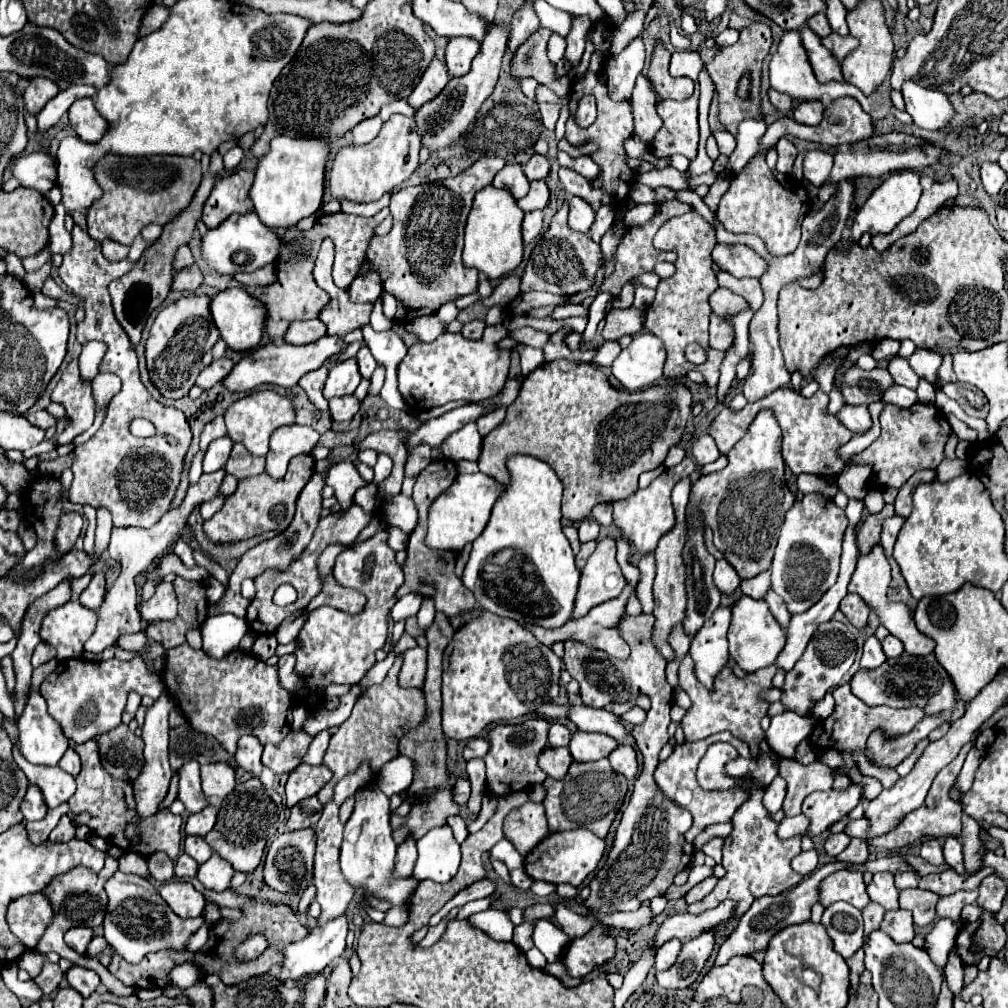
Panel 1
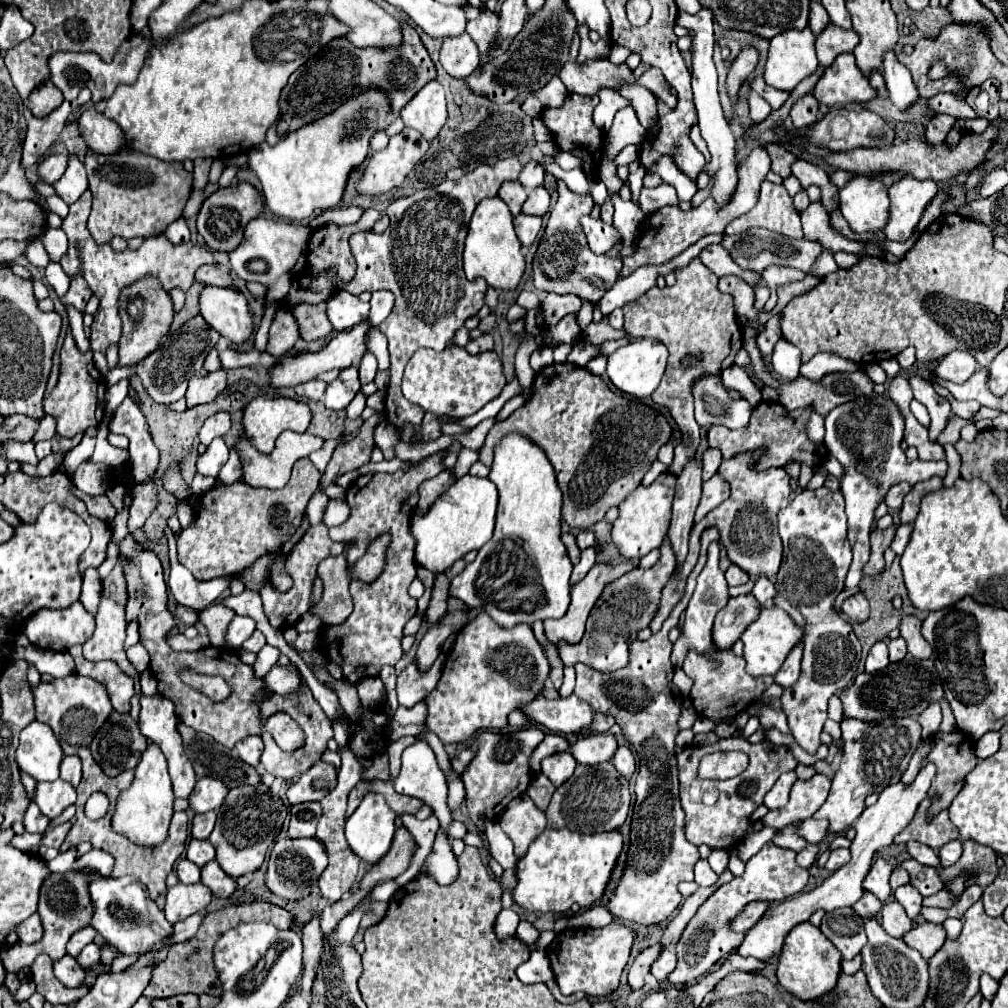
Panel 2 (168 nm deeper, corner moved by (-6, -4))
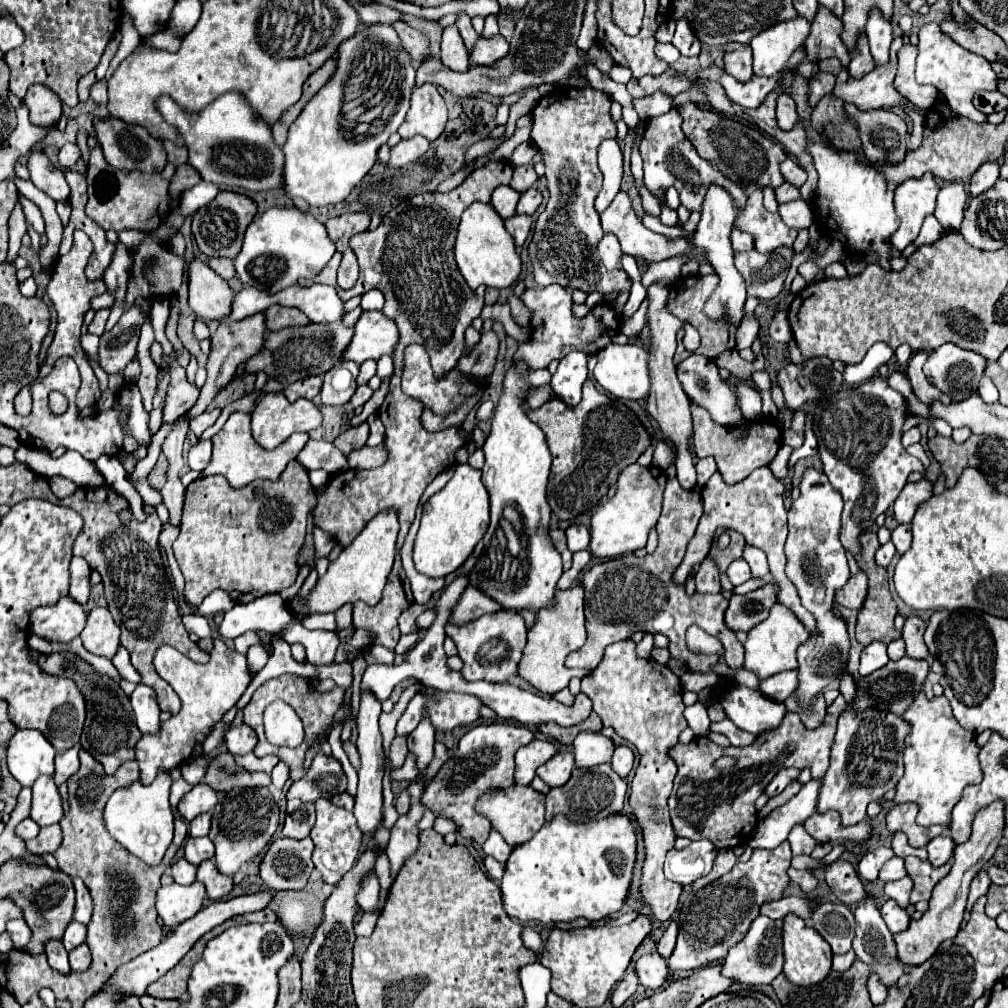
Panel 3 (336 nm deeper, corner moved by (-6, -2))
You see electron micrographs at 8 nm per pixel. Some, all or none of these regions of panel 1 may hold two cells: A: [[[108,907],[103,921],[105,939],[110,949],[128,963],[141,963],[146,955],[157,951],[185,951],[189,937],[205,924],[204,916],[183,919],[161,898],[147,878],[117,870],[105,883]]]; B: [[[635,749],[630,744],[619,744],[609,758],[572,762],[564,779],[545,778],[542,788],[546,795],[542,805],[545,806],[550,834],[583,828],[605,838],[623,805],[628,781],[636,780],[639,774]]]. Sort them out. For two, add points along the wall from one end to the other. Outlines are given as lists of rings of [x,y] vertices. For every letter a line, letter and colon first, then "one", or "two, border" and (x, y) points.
A: one
B: two, border (608, 758), (610, 765), (628, 780)

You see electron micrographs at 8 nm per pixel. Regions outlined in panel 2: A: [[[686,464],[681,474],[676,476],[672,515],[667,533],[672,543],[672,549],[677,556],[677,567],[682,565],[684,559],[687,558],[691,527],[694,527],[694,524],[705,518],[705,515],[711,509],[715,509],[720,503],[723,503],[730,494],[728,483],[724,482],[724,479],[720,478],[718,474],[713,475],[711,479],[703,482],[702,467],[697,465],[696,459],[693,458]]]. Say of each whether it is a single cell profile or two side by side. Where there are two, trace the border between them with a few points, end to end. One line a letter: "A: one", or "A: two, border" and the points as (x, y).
A: two, border (703, 482), (701, 484), (699, 502), (693, 515), (694, 523)

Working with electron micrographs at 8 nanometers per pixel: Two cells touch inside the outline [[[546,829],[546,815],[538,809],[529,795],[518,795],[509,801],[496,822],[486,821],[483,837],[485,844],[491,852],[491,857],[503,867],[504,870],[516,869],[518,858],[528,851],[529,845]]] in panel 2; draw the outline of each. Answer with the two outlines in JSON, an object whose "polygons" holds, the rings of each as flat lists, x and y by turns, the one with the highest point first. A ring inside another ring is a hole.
{"polygons":[[[527,794,512,798,497,822,511,839,518,858,527,853,529,845,546,829,545,812]],[[486,821,486,826,484,830,485,844,491,852,491,857,503,867,504,870,516,869,516,863,518,857,516,857,514,852,514,846,498,825,498,822]]]}

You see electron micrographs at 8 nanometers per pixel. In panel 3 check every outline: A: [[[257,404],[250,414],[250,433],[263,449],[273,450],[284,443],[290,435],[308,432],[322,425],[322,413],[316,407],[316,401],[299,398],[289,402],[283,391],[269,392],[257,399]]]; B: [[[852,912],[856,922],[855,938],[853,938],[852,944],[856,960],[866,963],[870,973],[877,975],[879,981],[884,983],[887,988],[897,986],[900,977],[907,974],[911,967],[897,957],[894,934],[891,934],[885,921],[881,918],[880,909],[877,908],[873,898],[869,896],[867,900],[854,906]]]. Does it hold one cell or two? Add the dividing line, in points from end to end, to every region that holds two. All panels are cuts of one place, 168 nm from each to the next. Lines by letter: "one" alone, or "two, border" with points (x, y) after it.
A: one
B: one

